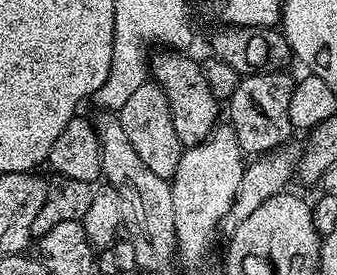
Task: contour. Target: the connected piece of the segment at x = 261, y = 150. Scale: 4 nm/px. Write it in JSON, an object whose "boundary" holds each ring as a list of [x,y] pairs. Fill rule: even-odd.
{"boundary":[[[259,71],[256,75],[242,77],[238,88],[229,97],[228,106],[230,106],[229,126],[234,128],[238,145],[243,152],[250,157],[262,157],[267,153],[274,153],[279,150],[290,139],[290,134],[295,130],[292,121],[288,115],[288,104],[292,101],[295,80],[289,79],[286,71]]]}

